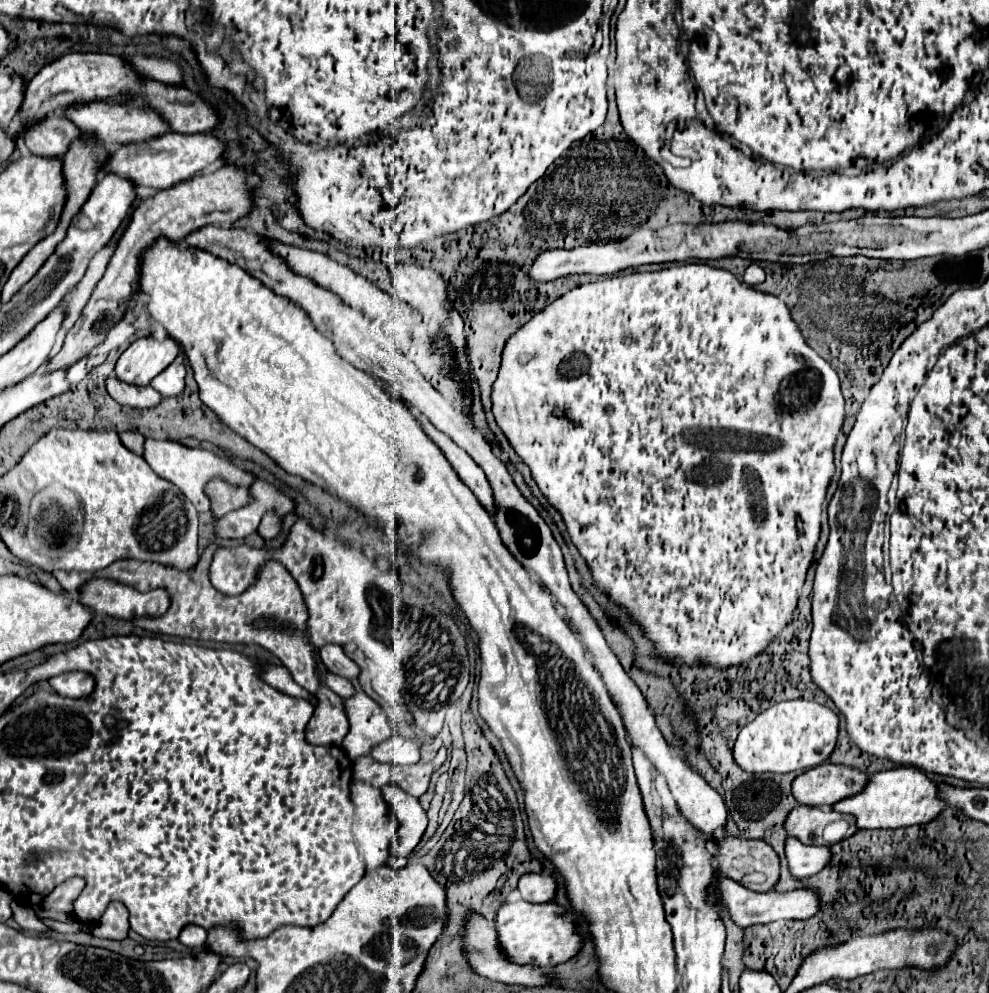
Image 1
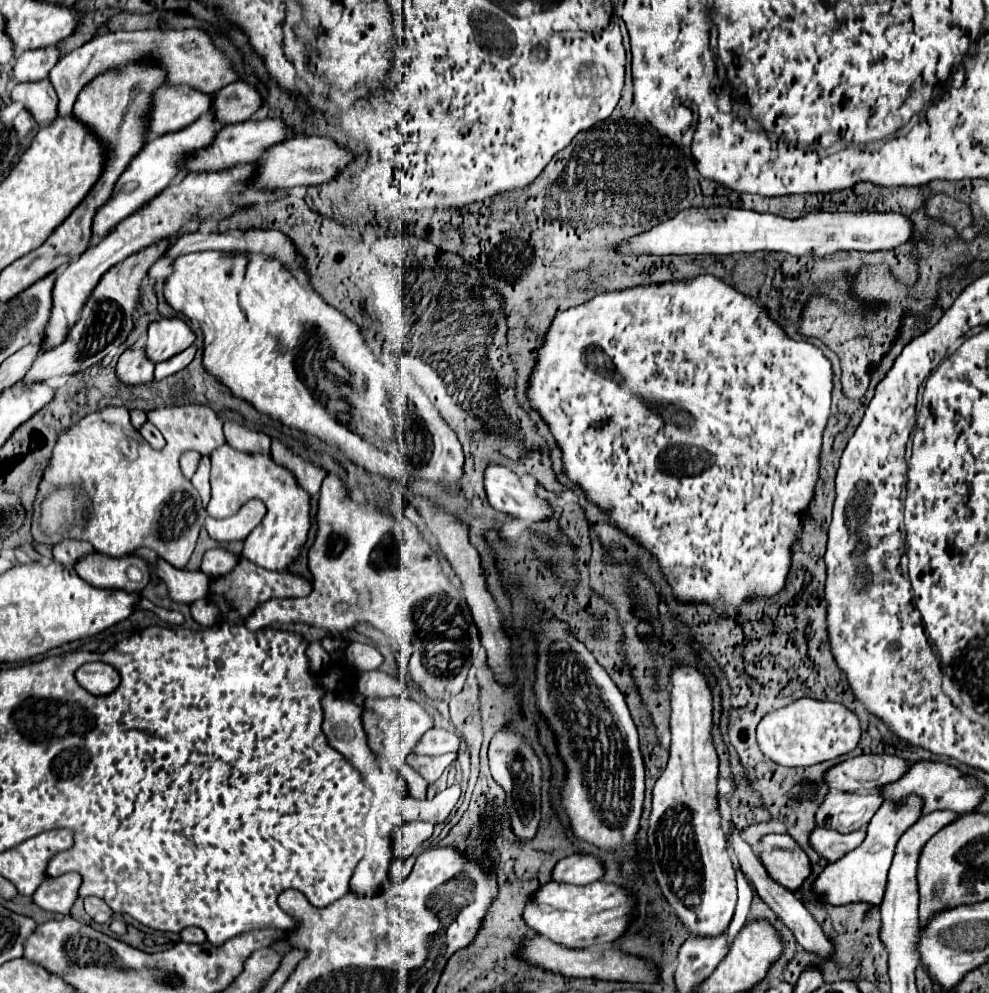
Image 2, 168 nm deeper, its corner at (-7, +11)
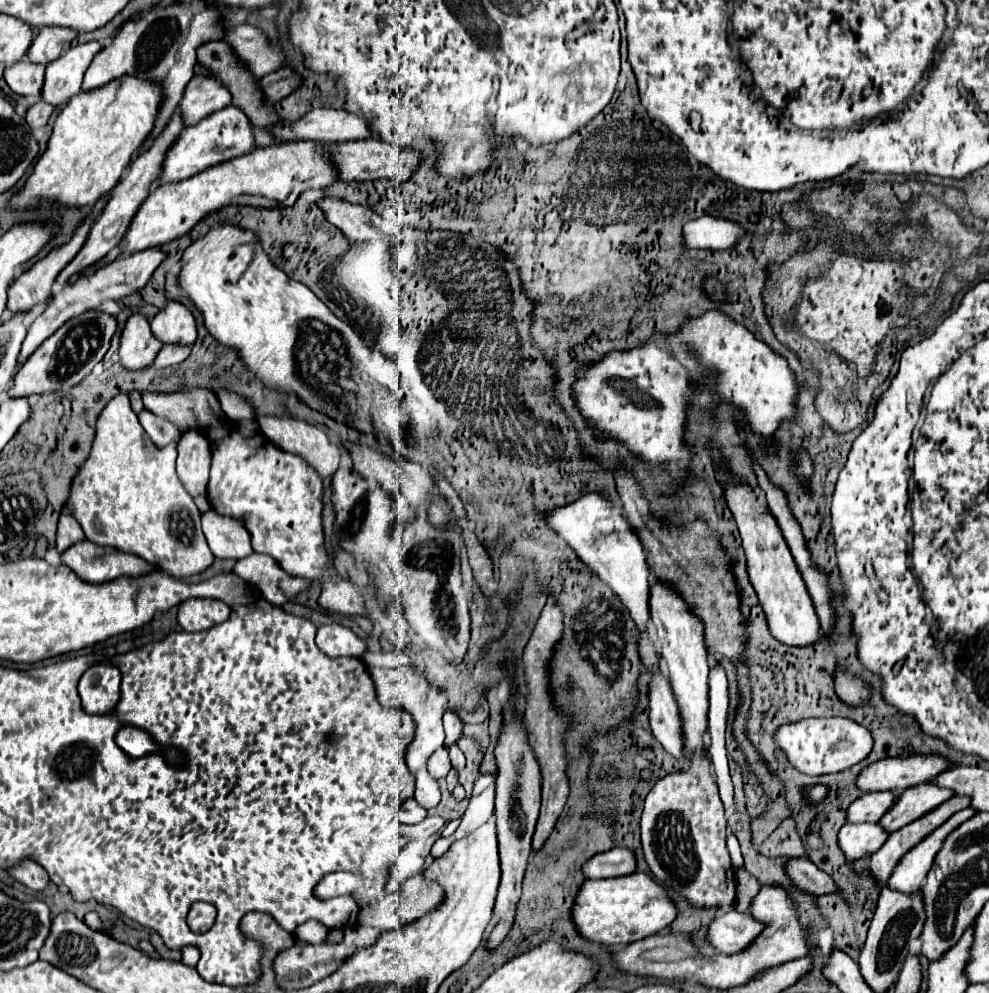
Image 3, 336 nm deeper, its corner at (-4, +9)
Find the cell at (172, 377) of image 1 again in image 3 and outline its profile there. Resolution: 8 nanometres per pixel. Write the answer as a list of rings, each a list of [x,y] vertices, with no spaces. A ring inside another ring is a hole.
[[[162,345],[160,353],[156,355],[156,361],[152,363],[154,367],[168,367],[168,365],[176,365],[182,363],[186,357],[190,355],[190,347],[188,345]]]

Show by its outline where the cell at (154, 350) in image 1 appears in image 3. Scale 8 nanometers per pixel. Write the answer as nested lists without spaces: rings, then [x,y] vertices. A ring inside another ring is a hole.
[[[168,301],[168,305],[158,311],[152,319],[152,333],[162,343],[192,345],[196,341],[196,319],[192,311],[180,301]]]

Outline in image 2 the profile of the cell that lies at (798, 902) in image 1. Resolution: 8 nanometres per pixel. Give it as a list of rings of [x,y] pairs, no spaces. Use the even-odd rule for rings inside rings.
[[[911,801],[911,805],[903,805],[903,809],[891,809],[891,805],[881,805],[867,827],[865,841],[847,855],[843,855],[839,861],[829,863],[813,881],[813,893],[825,897],[825,903],[829,905],[845,905],[853,901],[867,901],[879,905],[885,893],[887,871],[893,859],[895,845],[899,837],[905,833],[905,829],[911,827],[919,817],[921,815],[919,809],[915,809],[915,801]]]

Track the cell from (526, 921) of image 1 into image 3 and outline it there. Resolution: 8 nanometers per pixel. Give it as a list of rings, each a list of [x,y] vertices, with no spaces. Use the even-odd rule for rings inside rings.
[[[632,873],[614,879],[586,881],[576,897],[574,923],[578,931],[596,943],[604,945],[628,945],[660,933],[670,927],[678,915],[678,907],[662,885],[658,885],[648,873]]]

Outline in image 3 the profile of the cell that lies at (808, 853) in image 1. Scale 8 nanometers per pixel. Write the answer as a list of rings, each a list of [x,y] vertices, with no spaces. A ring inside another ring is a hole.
[[[846,823],[840,829],[838,843],[848,859],[864,859],[874,855],[888,839],[888,831],[878,823]]]

